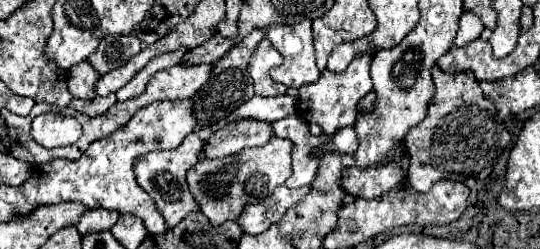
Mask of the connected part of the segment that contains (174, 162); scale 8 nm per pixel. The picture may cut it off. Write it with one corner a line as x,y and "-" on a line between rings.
193,131
189,133
183,143
177,149
171,151
151,151
147,155
141,155
135,159
133,171
137,177
137,183
153,197
153,201
157,203
159,211
163,213
165,221
169,223
169,227
175,227
181,219
185,219
189,213
199,211
197,201
193,199
187,183
185,183
185,173
189,171
189,167
193,167
193,163
197,163
197,153
203,147
201,137

